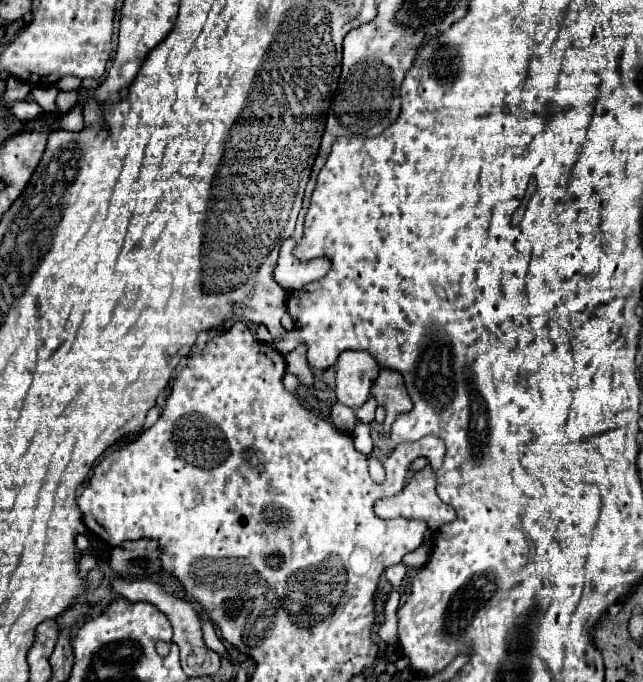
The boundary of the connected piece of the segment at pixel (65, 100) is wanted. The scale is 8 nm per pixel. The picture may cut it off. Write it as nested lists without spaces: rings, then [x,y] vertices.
[[[58,92],[58,98],[56,98],[56,112],[58,114],[64,114],[72,108],[72,104],[76,102],[78,94],[76,92]]]

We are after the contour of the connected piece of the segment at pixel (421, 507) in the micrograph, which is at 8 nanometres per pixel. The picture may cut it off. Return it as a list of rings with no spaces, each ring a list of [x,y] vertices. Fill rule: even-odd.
[[[432,466],[418,470],[412,480],[404,486],[400,496],[380,500],[376,504],[376,514],[380,518],[418,518],[428,522],[432,530],[452,522],[452,508],[444,504],[436,494],[436,484],[432,482]]]

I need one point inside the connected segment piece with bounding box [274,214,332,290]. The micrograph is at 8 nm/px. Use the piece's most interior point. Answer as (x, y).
(290, 273)

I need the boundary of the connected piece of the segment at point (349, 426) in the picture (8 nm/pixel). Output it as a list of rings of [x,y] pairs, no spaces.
[[[334,404],[334,408],[336,408],[336,406],[338,406],[338,412],[332,414],[334,424],[336,424],[342,432],[352,434],[352,432],[354,432],[354,412],[352,412],[350,408],[342,406],[342,404]]]

